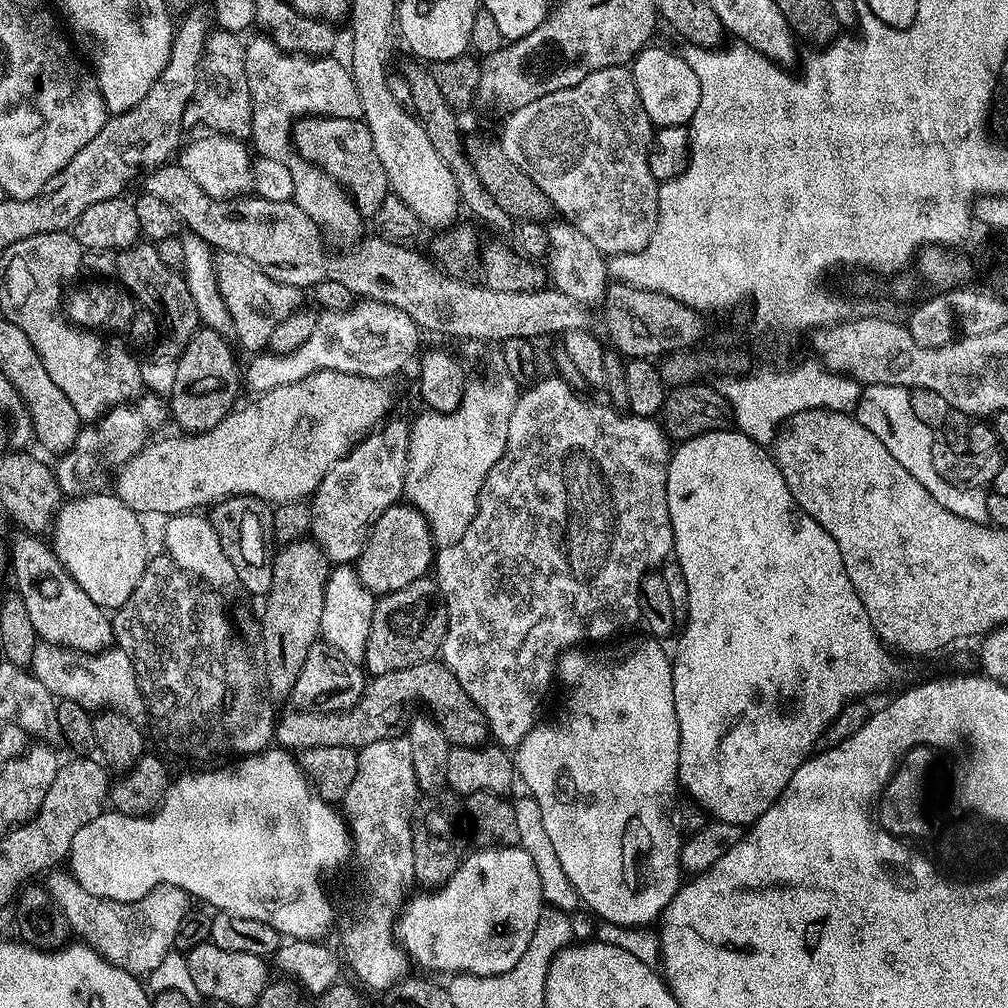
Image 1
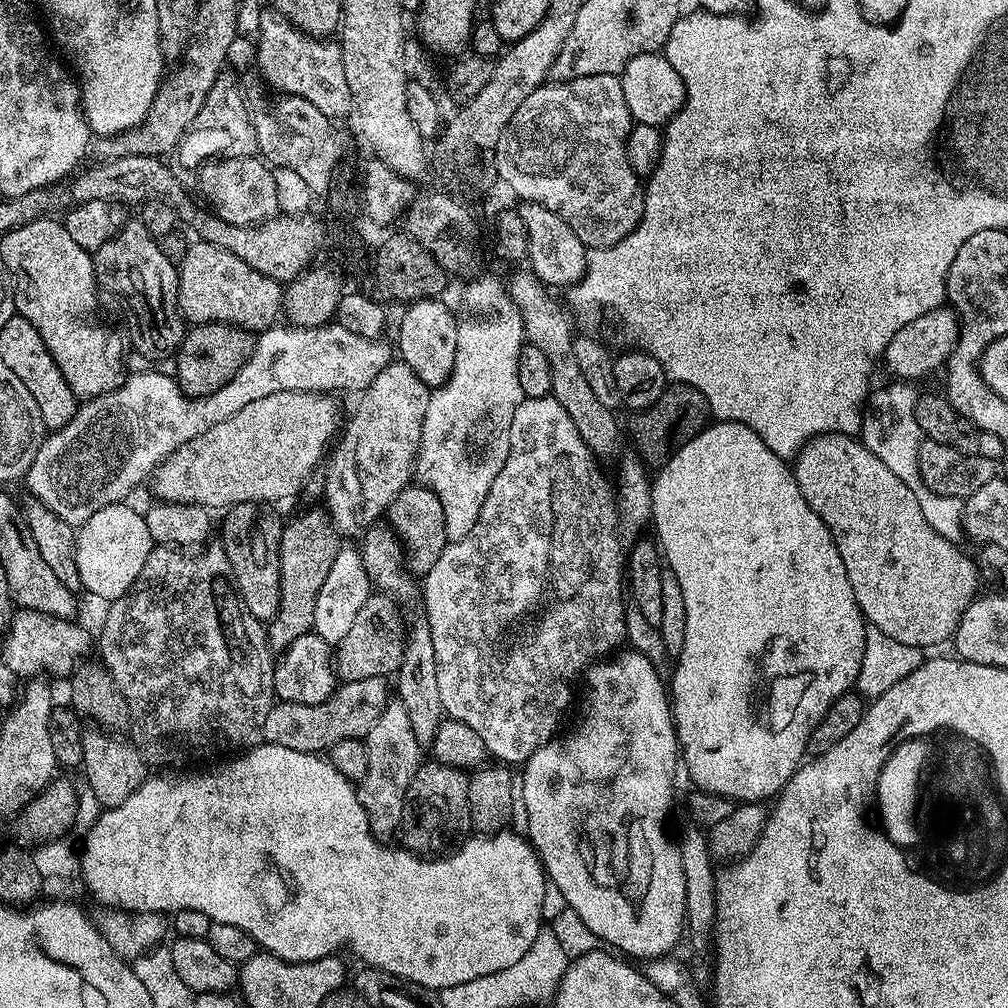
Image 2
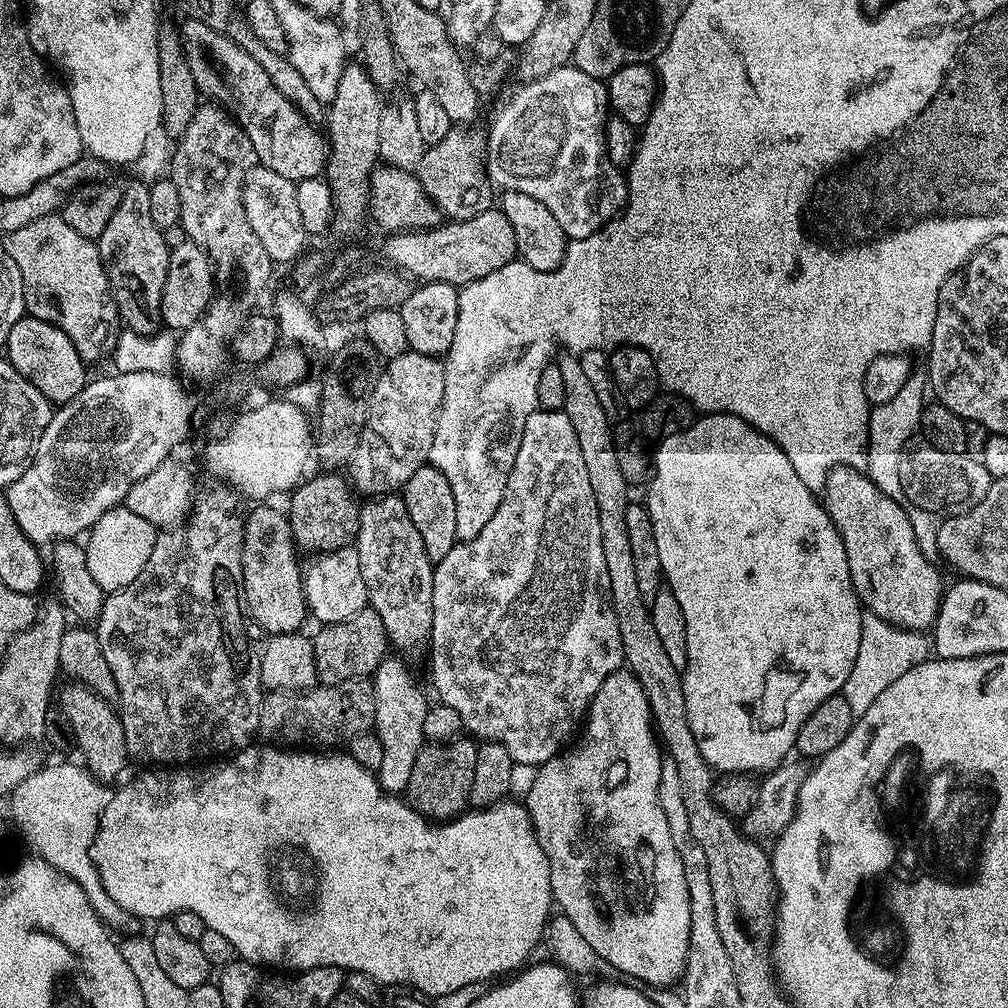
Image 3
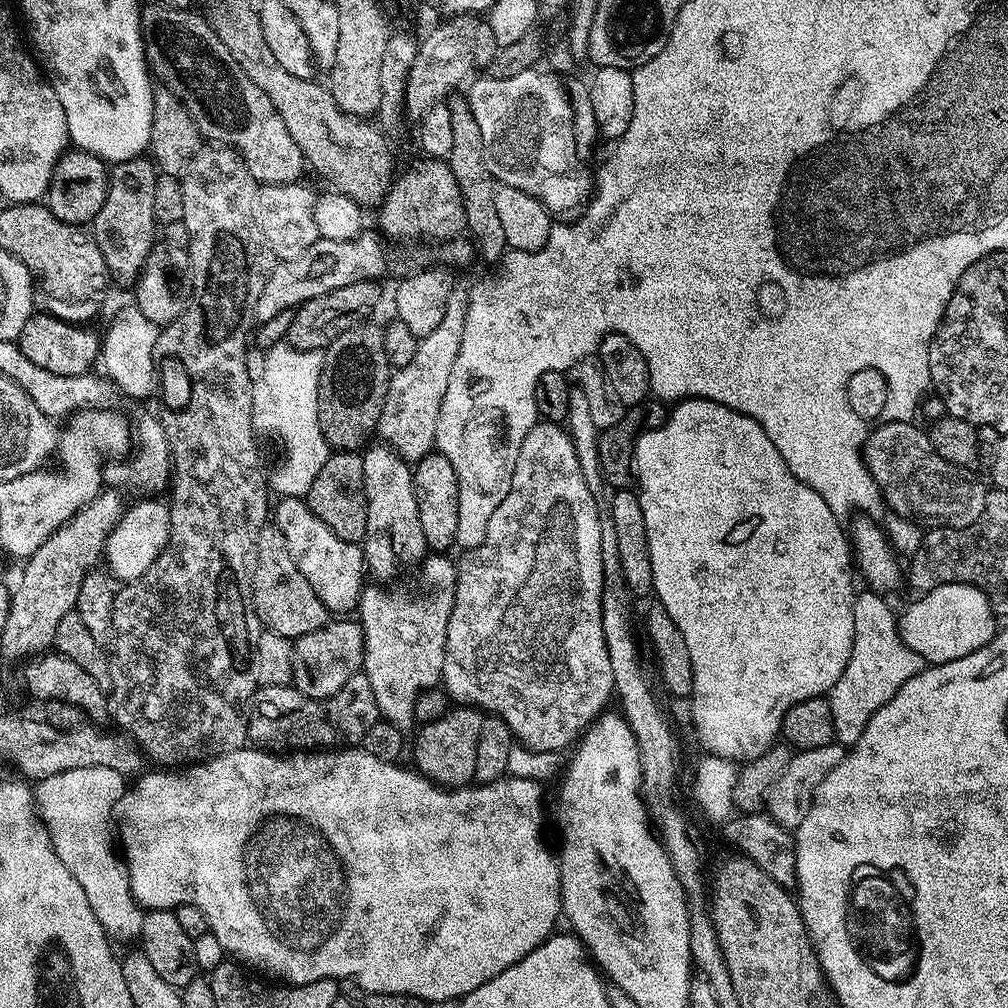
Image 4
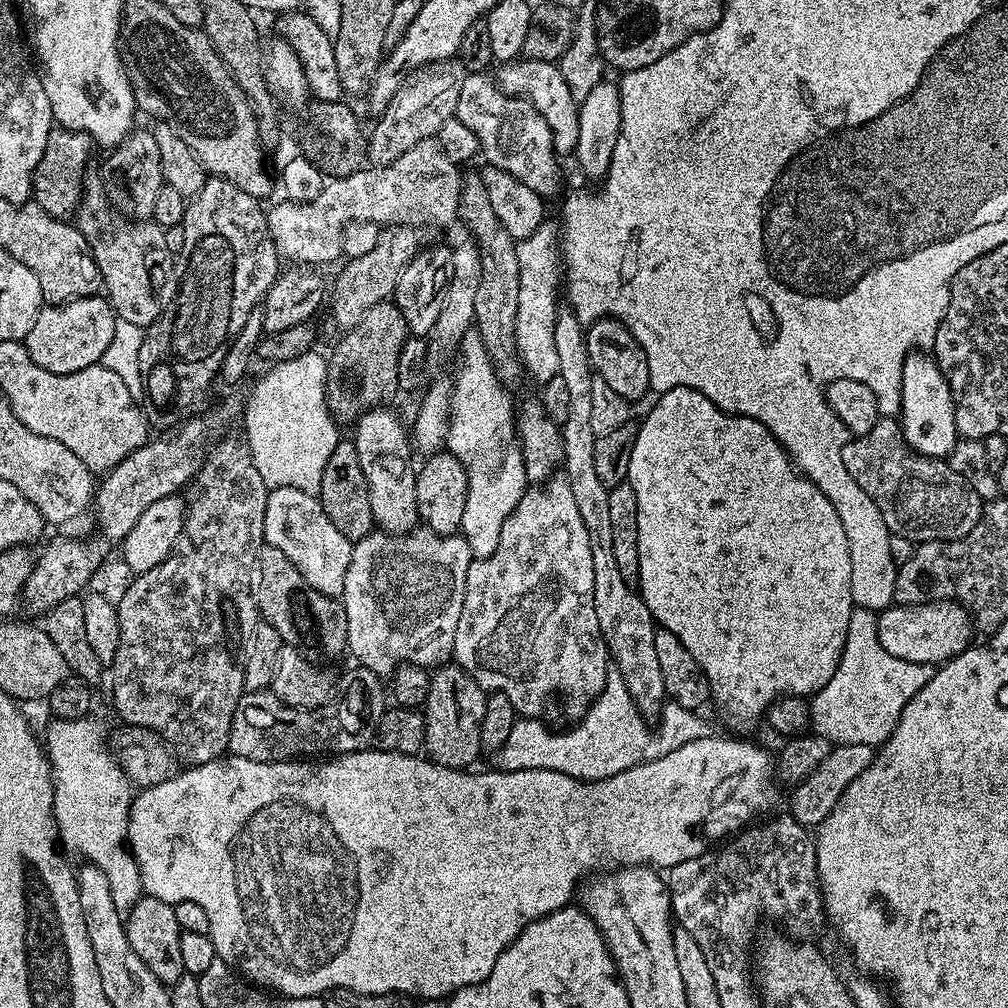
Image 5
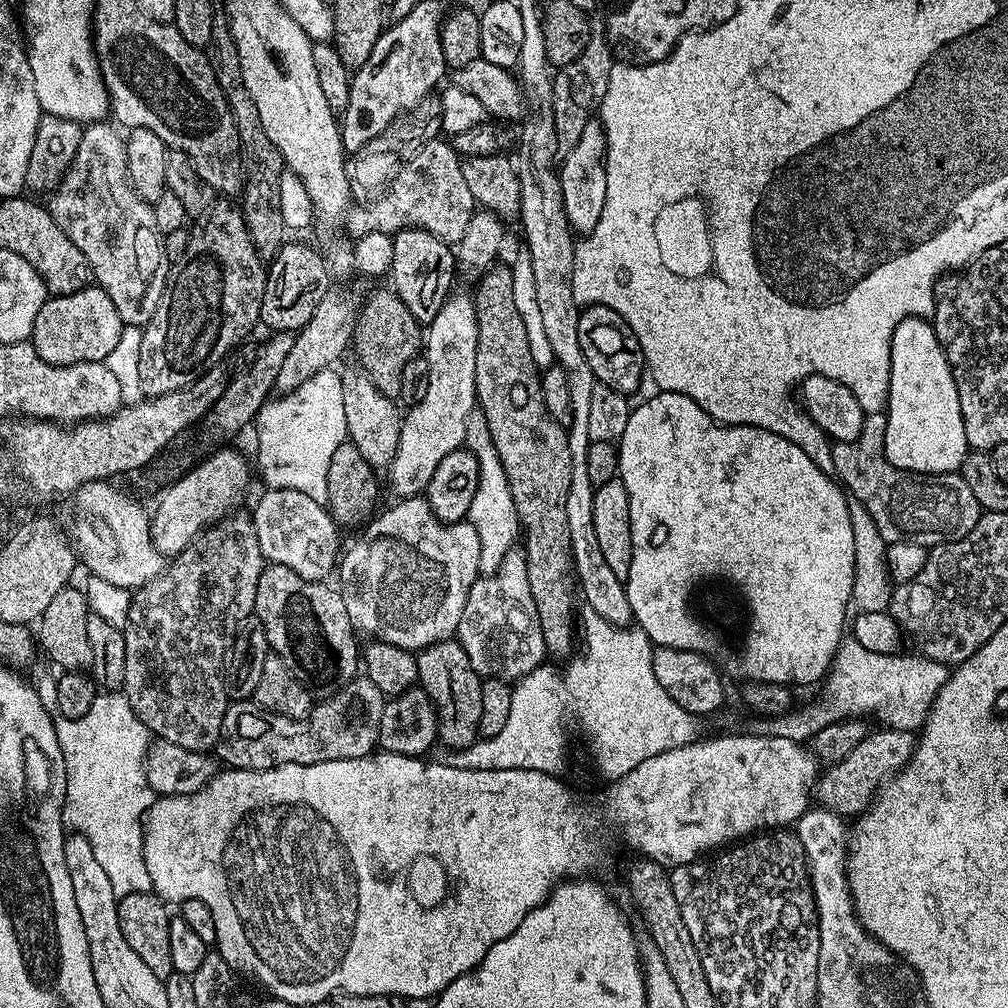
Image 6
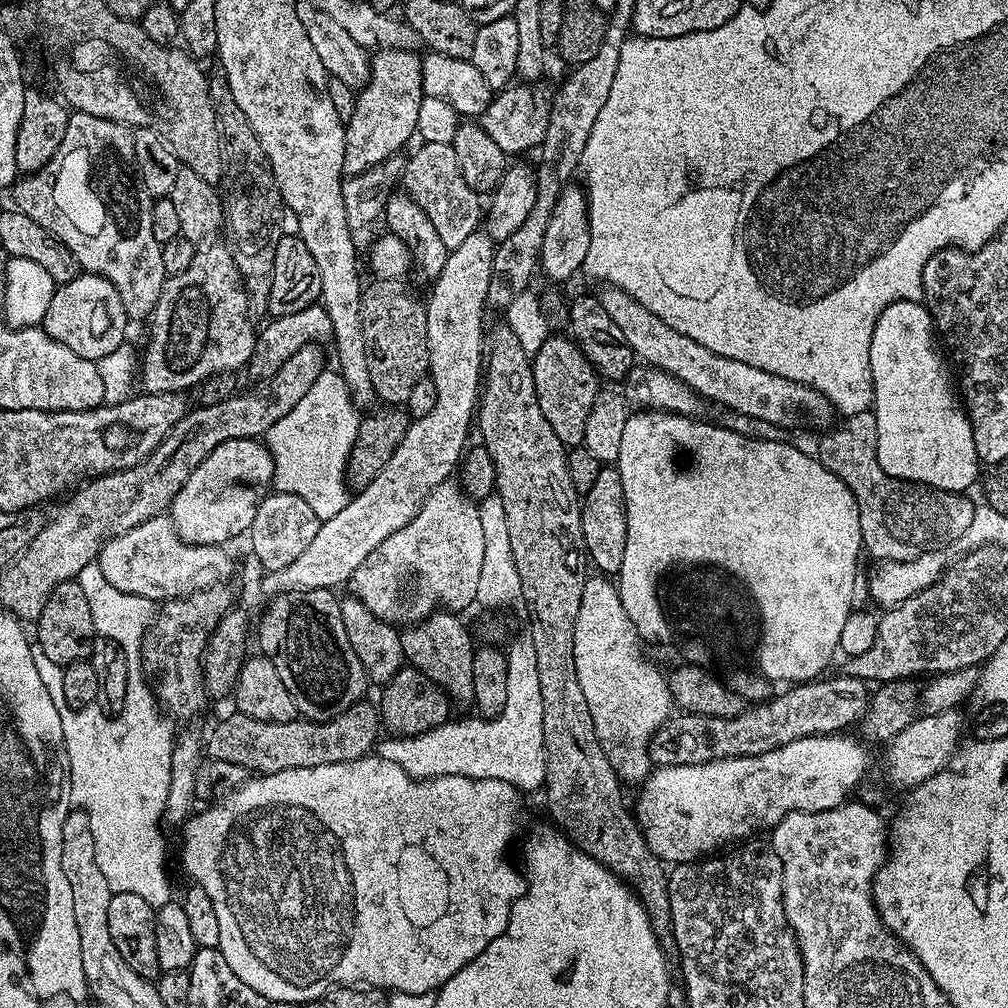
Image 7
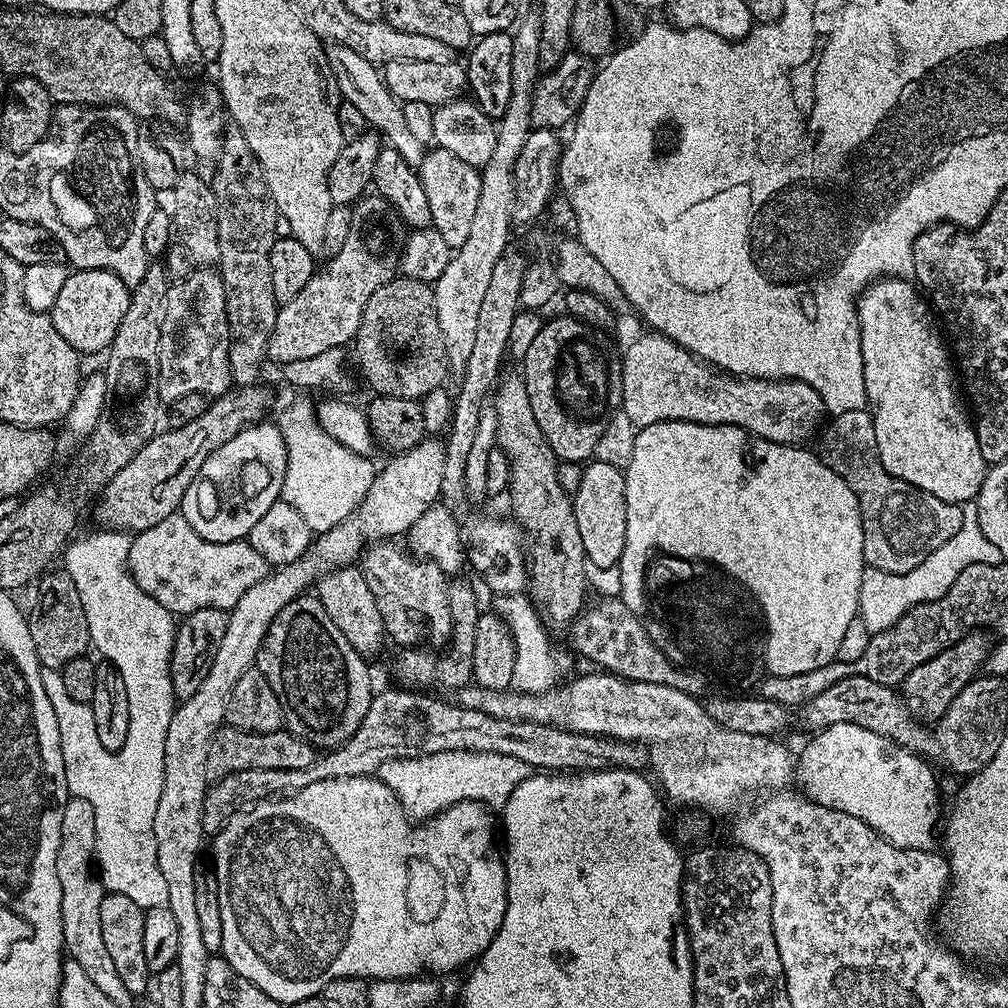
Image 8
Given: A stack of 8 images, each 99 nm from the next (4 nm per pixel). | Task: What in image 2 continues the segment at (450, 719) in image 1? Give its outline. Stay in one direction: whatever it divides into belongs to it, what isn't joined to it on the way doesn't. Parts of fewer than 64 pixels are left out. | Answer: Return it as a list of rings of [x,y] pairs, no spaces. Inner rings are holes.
[[[375,676],[341,683],[331,696],[317,704],[295,704],[289,700],[276,702],[269,707],[266,714],[264,740],[270,744],[286,746],[286,750],[320,754],[325,750],[331,750],[343,740],[367,736],[370,726],[378,722],[378,714],[382,714],[389,699],[389,681],[385,677]]]

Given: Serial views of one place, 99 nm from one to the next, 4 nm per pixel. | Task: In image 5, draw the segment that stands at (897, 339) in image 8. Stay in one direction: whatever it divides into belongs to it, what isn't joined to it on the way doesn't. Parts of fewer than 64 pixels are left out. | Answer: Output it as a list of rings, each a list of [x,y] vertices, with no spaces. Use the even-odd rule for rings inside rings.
[[[920,350],[909,354],[902,374],[902,398],[898,415],[908,447],[923,456],[949,457],[958,439],[954,422],[955,409],[952,391],[935,359]]]

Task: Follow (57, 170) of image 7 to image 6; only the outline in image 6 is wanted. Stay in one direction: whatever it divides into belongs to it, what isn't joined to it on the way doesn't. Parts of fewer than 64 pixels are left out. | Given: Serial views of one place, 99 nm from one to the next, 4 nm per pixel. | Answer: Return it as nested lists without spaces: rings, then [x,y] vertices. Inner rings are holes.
[[[92,122],[81,131],[74,160],[51,193],[54,222],[68,233],[70,242],[82,250],[95,283],[114,302],[125,325],[149,324],[158,310],[156,275],[165,259],[162,234],[152,223],[154,210],[142,199],[126,177],[126,140],[108,122]]]

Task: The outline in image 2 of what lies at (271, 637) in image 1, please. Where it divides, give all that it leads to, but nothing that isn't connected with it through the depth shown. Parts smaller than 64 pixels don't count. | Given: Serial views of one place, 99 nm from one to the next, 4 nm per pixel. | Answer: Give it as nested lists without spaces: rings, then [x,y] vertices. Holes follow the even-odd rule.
[[[305,507],[301,516],[285,523],[280,529],[280,605],[276,616],[267,625],[268,646],[273,653],[283,653],[296,638],[302,638],[313,631],[314,602],[318,598],[318,590],[322,590],[322,582],[326,582],[326,574],[330,574],[330,566],[334,566],[334,558],[342,547],[342,537],[333,526],[323,507]]]

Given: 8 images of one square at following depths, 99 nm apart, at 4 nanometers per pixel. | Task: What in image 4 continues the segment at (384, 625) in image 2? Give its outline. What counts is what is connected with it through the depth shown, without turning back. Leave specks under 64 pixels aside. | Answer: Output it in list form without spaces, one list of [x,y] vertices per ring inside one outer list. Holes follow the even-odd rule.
[[[336,618],[310,634],[295,637],[292,650],[291,687],[309,700],[325,701],[346,686],[351,676],[361,671],[364,662],[364,635],[352,618]]]

